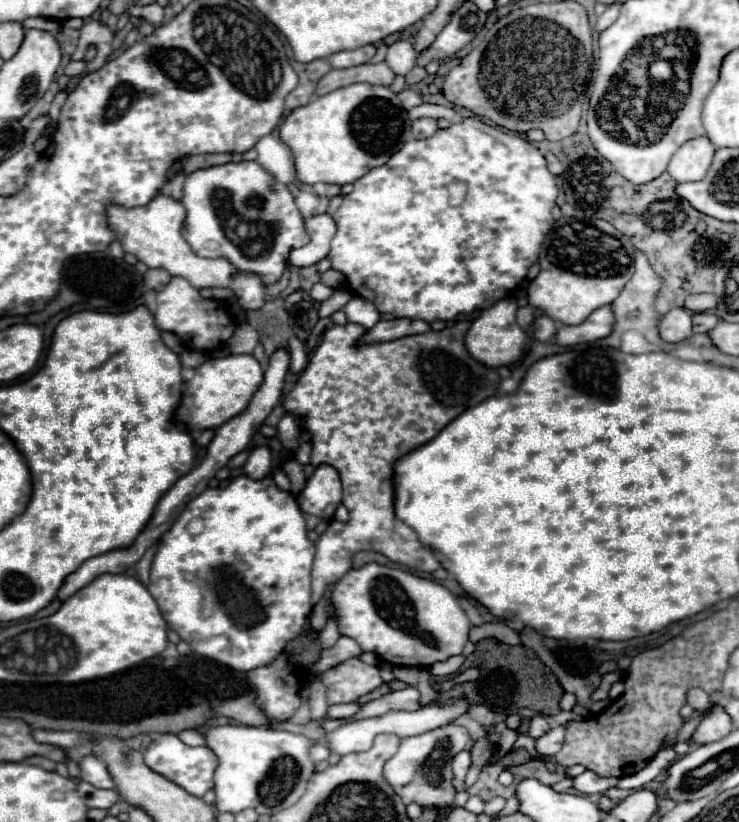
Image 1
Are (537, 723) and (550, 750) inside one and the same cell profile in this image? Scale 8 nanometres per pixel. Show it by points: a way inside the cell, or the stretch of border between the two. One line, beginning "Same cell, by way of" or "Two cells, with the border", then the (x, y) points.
Two cells, with the border (537, 739), (541, 738), (544, 734), (546, 734), (546, 732), (549, 732), (552, 729), (552, 726)

